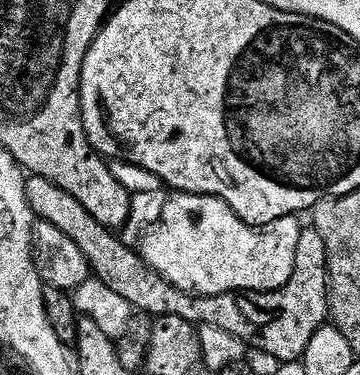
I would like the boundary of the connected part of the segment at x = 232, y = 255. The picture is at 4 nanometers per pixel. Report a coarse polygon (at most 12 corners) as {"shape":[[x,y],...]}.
{"shape":[[168,194],[137,254],[176,291],[276,290],[300,216]]}

